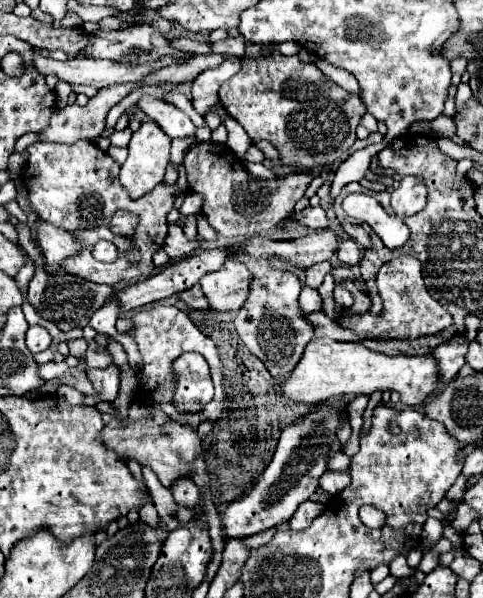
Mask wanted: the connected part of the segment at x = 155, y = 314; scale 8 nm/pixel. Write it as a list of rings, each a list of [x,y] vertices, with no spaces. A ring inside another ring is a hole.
[[[155,305],[155,307],[147,307],[143,311],[139,311],[135,317],[135,329],[131,331],[131,335],[135,337],[137,345],[139,345],[139,353],[143,355],[143,387],[141,391],[145,393],[145,403],[149,403],[151,407],[159,407],[163,409],[171,419],[177,419],[177,421],[183,421],[191,427],[197,427],[203,419],[211,419],[211,421],[217,421],[217,417],[221,415],[223,411],[223,401],[225,401],[225,393],[223,393],[223,365],[221,365],[221,359],[217,355],[217,349],[215,349],[215,343],[203,335],[195,325],[193,321],[183,313],[179,311],[177,307],[167,307],[167,305]],[[187,351],[195,351],[199,355],[203,355],[209,363],[209,369],[211,369],[211,379],[213,379],[213,385],[215,385],[215,397],[211,403],[207,403],[207,409],[201,409],[199,413],[191,413],[191,415],[181,415],[175,407],[173,407],[173,391],[175,391],[175,385],[171,385],[171,365],[175,359],[179,359],[183,353]]]

